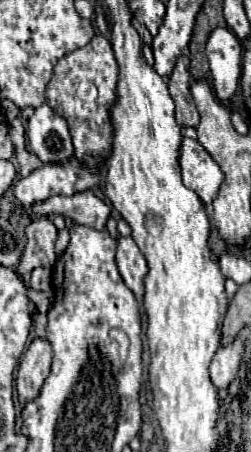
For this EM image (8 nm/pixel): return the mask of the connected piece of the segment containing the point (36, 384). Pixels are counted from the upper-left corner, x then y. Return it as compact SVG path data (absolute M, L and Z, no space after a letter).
M36 338L22 356L18 368L16 390L18 390L18 400L22 404L32 402L40 394L42 384L50 374L50 362L52 362L50 344L46 340Z

